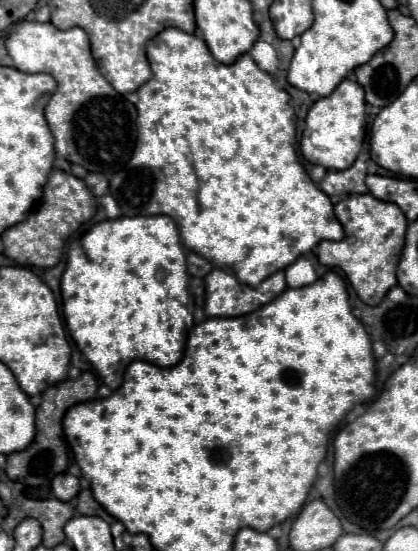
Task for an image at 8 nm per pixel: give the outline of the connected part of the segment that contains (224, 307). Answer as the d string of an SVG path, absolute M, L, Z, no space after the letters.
M212 269L206 275L206 313L210 317L240 317L270 303L284 289L284 271L274 273L260 287L246 287L232 273Z

